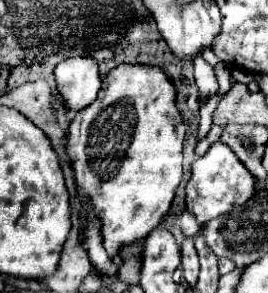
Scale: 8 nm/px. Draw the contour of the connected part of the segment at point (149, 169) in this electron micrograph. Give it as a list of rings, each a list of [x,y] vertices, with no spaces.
[[[90,56],[66,58],[56,66],[54,74],[56,74],[56,90],[62,94],[66,106],[70,110],[80,110],[76,112],[76,118],[68,128],[68,144],[66,144],[80,198],[92,200],[94,212],[102,222],[106,252],[112,258],[116,258],[120,246],[144,240],[150,234],[150,230],[154,230],[164,220],[176,196],[176,188],[182,180],[182,142],[186,134],[186,124],[176,106],[176,86],[162,68],[144,66],[144,64],[116,66],[106,74],[102,86],[98,64]]]

